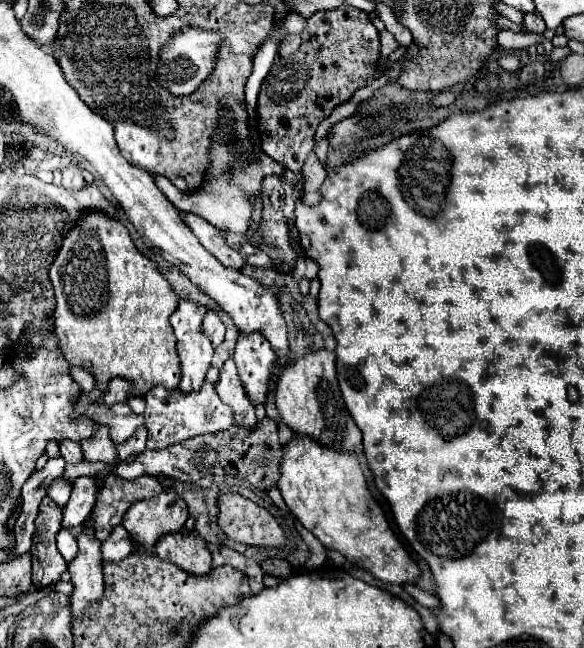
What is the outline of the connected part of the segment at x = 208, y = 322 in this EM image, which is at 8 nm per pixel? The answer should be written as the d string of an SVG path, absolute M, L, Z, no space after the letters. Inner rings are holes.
M208 310L208 314L204 316L204 332L206 332L206 336L208 336L208 340L212 342L212 346L218 346L222 340L224 340L224 324L222 324L222 320L220 320L220 316L218 316L218 312L216 310Z

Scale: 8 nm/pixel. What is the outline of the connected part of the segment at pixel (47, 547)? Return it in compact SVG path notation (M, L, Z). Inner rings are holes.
M50 496L40 504L36 518L36 534L32 554L32 584L38 588L50 586L60 580L60 574L66 572L66 560L62 560L56 550L56 534L62 528L62 506L58 506Z

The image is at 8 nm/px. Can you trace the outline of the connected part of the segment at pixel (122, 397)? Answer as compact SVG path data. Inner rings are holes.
M120 376L116 378L110 378L110 382L106 382L106 390L102 394L102 402L104 404L120 404L120 402L126 402L128 396L132 392L132 382L130 380L124 380Z

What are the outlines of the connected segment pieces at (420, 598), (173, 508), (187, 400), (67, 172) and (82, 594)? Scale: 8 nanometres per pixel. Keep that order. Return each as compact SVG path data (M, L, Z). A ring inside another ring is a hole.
M404 584L403 589L408 594L410 594L418 604L424 607L427 608L440 607L440 601L434 595L430 594L429 592L421 590L417 586L414 587L412 584ZM436 600L438 600L438 604L436 604L436 606L432 606L432 604L434 604Z
M160 492L150 500L130 506L122 526L130 532L136 548L134 552L152 554L156 542L164 534L180 532L188 518L188 508L174 492Z
M204 380L202 388L198 392L182 392L180 388L168 390L168 388L162 388L160 384L150 388L150 392L146 394L144 420L146 420L146 428L148 428L146 448L162 450L162 448L168 448L172 444L186 440L186 438L192 438L196 434L228 430L234 422L234 414L230 412L230 406L226 406L220 400L220 396L214 390L214 384Z
M66 166L62 170L62 186L68 188L68 190L80 190L84 186L84 178L82 178L82 172L76 168L76 166Z
M86 528L78 534L78 556L68 562L72 594L70 594L70 612L72 620L84 614L84 610L96 604L102 598L104 582L102 582L102 558L100 558L100 542L94 538L92 528Z

